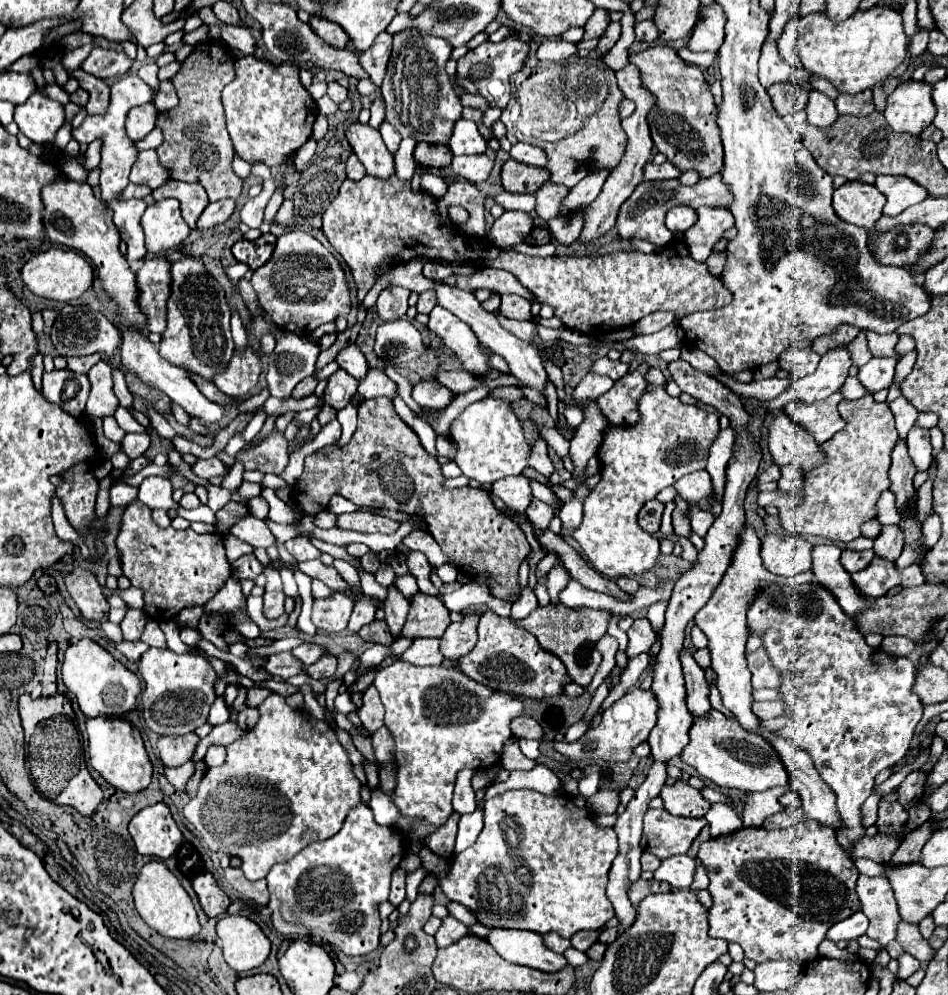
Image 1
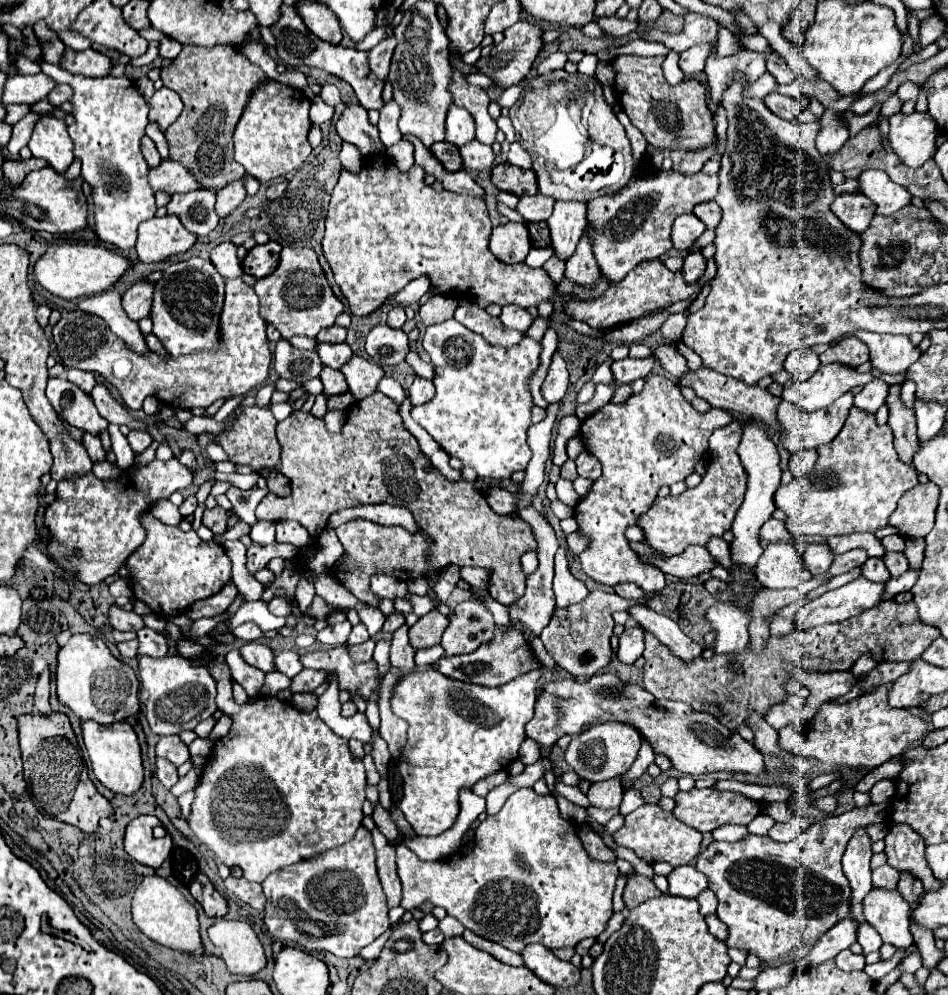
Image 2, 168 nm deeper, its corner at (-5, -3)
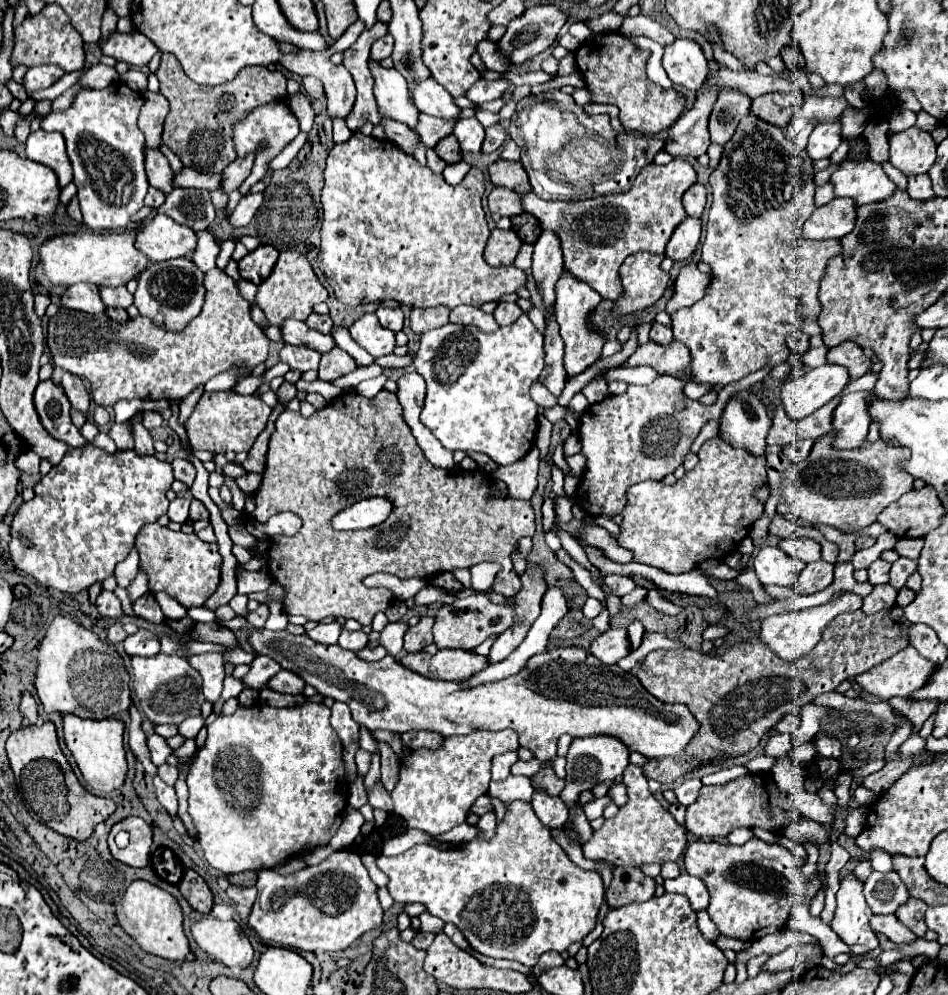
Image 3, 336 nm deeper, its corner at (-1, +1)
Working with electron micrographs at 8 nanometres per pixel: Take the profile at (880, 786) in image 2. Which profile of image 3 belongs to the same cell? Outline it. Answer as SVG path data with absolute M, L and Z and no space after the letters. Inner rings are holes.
M859 786L859 788L853 792L853 796L855 796L855 802L857 802L859 806L869 806L869 804L873 804L873 802L877 800L877 794L871 792L871 790L867 790L867 788L863 788L863 786Z

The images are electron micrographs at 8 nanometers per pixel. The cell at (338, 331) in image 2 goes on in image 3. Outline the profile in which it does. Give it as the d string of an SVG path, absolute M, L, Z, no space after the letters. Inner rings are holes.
M313 314L309 316L309 320L305 320L305 324L317 332L323 332L323 334L331 334L333 330L333 320L331 316L321 316L321 314Z

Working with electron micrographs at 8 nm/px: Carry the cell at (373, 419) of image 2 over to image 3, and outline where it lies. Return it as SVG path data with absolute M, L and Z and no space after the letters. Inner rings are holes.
M381 390L375 398L343 392L309 418L289 410L279 414L275 432L269 440L263 482L255 492L257 508L253 516L259 522L267 522L267 518L273 514L289 510L303 520L301 530L293 538L277 536L271 540L269 574L273 580L287 588L287 614L301 614L315 622L343 616L367 626L371 624L373 616L387 610L393 600L393 594L385 588L363 586L363 578L373 572L389 572L395 576L427 580L437 572L469 568L485 560L499 562L501 566L511 564L511 554L517 548L521 536L533 538L535 534L535 514L531 502L515 500L509 496L489 498L487 502L487 492L489 478L483 472L449 472L433 466L423 456L411 434L411 428L403 420L401 404L393 392ZM367 496L387 496L387 500L397 506L397 534L373 534L367 542L365 536L331 534L331 516Z

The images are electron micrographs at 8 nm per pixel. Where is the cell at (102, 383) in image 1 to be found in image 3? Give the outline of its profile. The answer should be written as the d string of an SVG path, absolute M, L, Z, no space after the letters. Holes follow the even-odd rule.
M137 412L131 420L129 420L129 428L131 428L131 434L133 434L133 440L135 440L135 450L139 454L153 454L155 448L153 448L153 438L151 438L151 432L141 424L141 418L143 418L143 412Z

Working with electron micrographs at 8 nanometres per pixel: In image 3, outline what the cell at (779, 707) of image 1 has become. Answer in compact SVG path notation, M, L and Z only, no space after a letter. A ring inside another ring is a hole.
M787 712L775 724L775 730L777 732L789 732L789 734L793 734L795 730L799 730L799 724L801 724L801 714L799 712Z

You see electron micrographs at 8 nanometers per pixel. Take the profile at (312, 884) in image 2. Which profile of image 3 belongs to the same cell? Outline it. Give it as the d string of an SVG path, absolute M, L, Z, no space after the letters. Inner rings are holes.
M337 850L317 866L307 866L293 874L279 874L277 870L259 872L257 878L257 900L253 904L249 924L267 942L277 942L293 950L309 952L341 952L349 948L359 936L369 930L381 928L383 908L377 898L377 884L369 878L361 856L353 850Z

